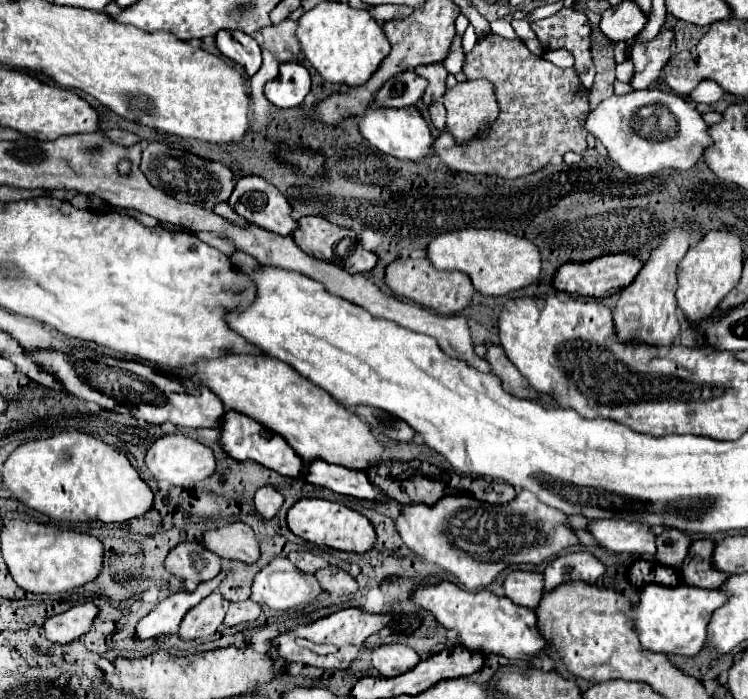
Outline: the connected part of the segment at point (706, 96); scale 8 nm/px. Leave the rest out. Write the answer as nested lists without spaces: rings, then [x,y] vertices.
[[[704,80],[700,82],[692,92],[690,92],[690,100],[694,104],[702,102],[702,104],[714,104],[716,100],[720,100],[724,96],[724,92],[720,90],[720,86],[716,86],[716,82]]]

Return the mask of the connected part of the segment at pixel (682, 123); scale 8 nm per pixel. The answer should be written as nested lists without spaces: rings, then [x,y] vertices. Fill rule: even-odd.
[[[656,88],[648,90],[634,90],[626,96],[612,96],[606,98],[596,110],[590,110],[586,118],[586,130],[598,138],[604,148],[608,150],[608,156],[626,172],[634,176],[652,176],[664,168],[674,170],[690,170],[704,154],[708,146],[712,146],[712,138],[708,134],[708,124],[704,122],[702,114],[696,110],[694,104],[686,102],[682,96],[672,92],[662,92]],[[650,104],[664,104],[670,108],[670,112],[676,116],[678,132],[674,138],[664,140],[648,140],[644,136],[638,136],[634,130],[634,118],[638,108],[650,106]]]

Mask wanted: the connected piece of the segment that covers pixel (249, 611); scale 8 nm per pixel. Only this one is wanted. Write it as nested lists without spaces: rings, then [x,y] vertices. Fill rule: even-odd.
[[[244,600],[244,602],[232,602],[228,606],[228,612],[226,612],[226,618],[224,618],[224,626],[230,628],[230,626],[236,626],[236,624],[242,624],[242,622],[252,622],[260,616],[262,608],[260,604],[252,602],[252,600]]]

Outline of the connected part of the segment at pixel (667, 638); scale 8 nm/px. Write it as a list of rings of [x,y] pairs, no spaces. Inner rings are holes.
[[[640,560],[630,570],[630,580],[642,588],[642,600],[634,606],[632,618],[638,628],[640,642],[646,650],[662,652],[662,654],[682,654],[682,656],[696,656],[708,638],[708,622],[712,614],[728,600],[728,594],[724,590],[700,590],[698,586],[674,586],[680,584],[680,578],[676,578],[676,570],[664,566],[664,584],[654,584],[656,572],[660,570],[660,564],[654,560]]]

